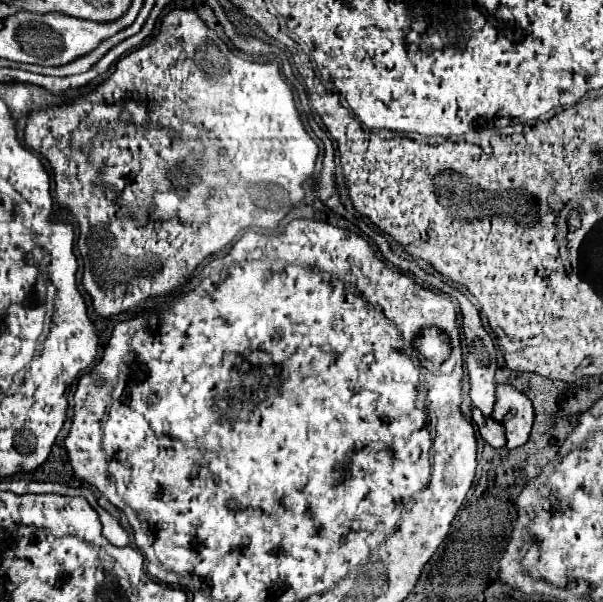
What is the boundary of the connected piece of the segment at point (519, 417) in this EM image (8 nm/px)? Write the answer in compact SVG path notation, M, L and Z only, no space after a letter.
M498 385L498 407L494 407L494 421L506 429L506 449L522 447L532 431L534 409L530 399L510 385Z

